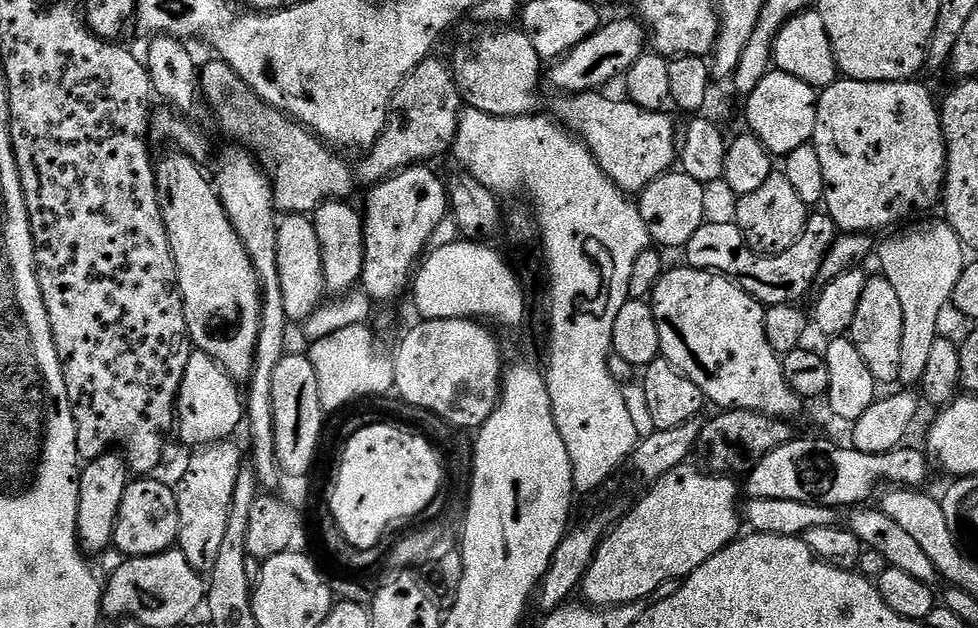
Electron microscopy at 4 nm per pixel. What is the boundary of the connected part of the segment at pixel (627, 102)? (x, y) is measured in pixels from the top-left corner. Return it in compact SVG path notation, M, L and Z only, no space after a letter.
M600 90L564 94L556 104L555 119L567 128L580 143L587 146L598 166L625 194L639 194L644 188L658 177L673 171L678 160L678 124L667 116L667 111L646 110L638 106L633 100L621 98L615 100L612 96L603 96Z

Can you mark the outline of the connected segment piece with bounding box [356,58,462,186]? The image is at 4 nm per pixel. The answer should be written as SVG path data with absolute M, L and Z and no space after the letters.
M437 58L423 60L418 67L394 90L394 98L388 107L388 122L384 126L384 132L371 148L367 149L364 161L356 168L356 176L365 186L379 184L387 180L395 172L401 172L403 168L423 165L425 162L432 162L435 156L440 156L451 149L456 141L456 131L462 111L460 91L456 85L456 79L452 77L452 69L447 63L444 64Z

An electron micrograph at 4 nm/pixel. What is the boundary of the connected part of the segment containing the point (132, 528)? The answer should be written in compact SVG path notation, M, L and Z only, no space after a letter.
M136 478L126 486L126 494L122 494L122 506L118 506L118 518L114 526L112 544L121 552L121 557L153 556L159 552L169 551L180 539L178 526L178 498L175 487L171 483L163 484L156 478Z

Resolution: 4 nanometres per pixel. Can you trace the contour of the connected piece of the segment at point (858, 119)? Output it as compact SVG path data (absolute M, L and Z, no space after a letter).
M837 78L819 93L810 143L818 150L818 159L822 162L822 178L825 179L823 207L841 233L872 234L875 228L891 229L917 214L931 213L928 211L941 203L948 150L944 143L944 129L940 126L940 109L937 101L932 101L931 94L916 83L912 80L866 82Z

